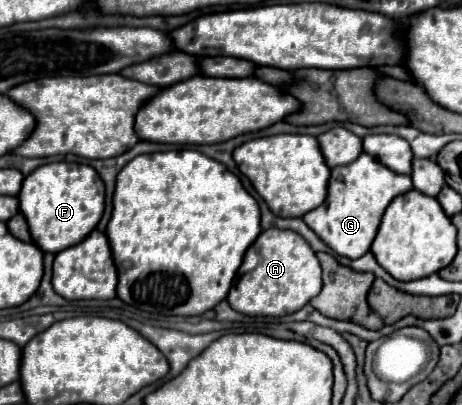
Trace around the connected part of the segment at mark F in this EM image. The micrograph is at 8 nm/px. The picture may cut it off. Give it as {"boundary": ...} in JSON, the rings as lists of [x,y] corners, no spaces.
{"boundary":[[[52,162],[36,168],[24,178],[18,194],[20,212],[24,214],[32,242],[42,252],[62,252],[84,240],[92,232],[104,212],[104,182],[88,164]]]}

